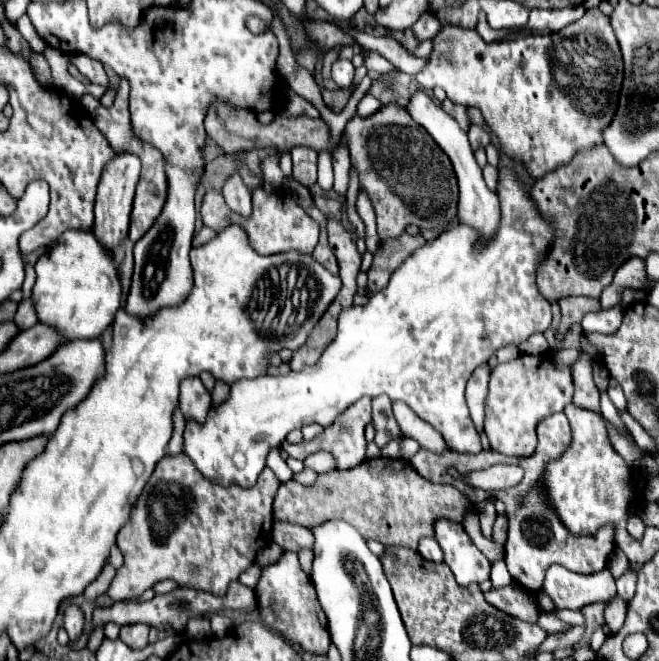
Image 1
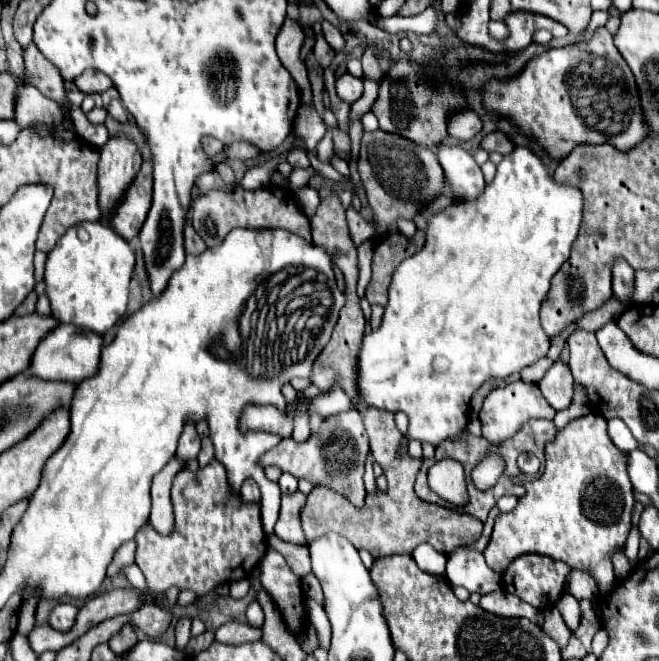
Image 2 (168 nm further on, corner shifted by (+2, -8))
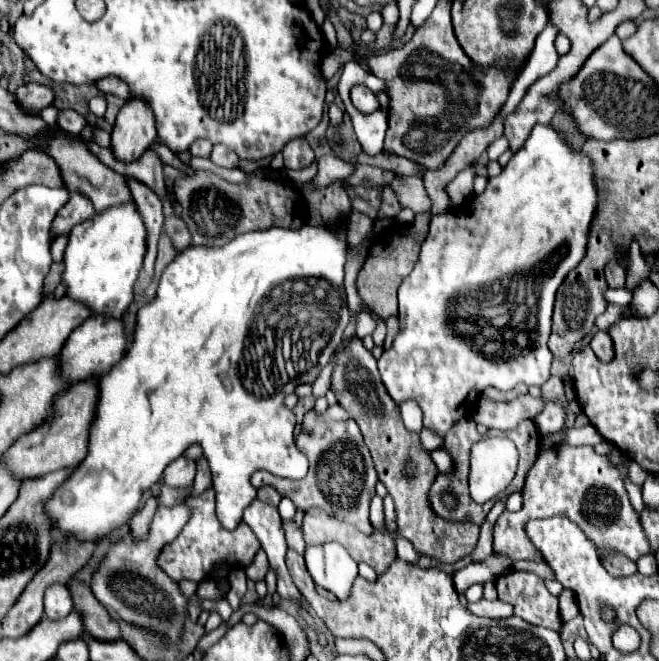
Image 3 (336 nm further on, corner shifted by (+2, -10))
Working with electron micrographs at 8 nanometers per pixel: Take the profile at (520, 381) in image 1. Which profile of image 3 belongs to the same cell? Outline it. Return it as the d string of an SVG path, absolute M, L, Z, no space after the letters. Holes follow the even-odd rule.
M530 394L518 396L510 402L496 402L486 396L478 400L478 408L474 412L476 424L482 424L486 428L494 430L514 430L522 420L534 418L544 408L544 402L540 398L532 398Z

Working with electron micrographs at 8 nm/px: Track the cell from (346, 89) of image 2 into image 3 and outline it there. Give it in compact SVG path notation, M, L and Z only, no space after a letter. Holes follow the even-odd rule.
M364 84L352 86L350 98L352 98L352 104L354 104L360 112L376 112L376 110L380 108L380 102L378 102L376 94L374 94L368 86L364 86Z

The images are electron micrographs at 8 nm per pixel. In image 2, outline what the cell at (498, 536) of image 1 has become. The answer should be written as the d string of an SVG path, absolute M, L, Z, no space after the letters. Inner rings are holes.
M598 414L576 418L558 432L554 442L548 444L544 474L526 486L526 494L518 498L518 506L508 514L496 516L492 538L484 550L486 564L502 574L506 570L506 564L524 552L548 554L556 560L568 562L572 568L592 570L600 594L608 594L616 581L610 552L616 546L622 546L628 538L632 504L634 490L626 474L626 462L606 434L606 420Z

